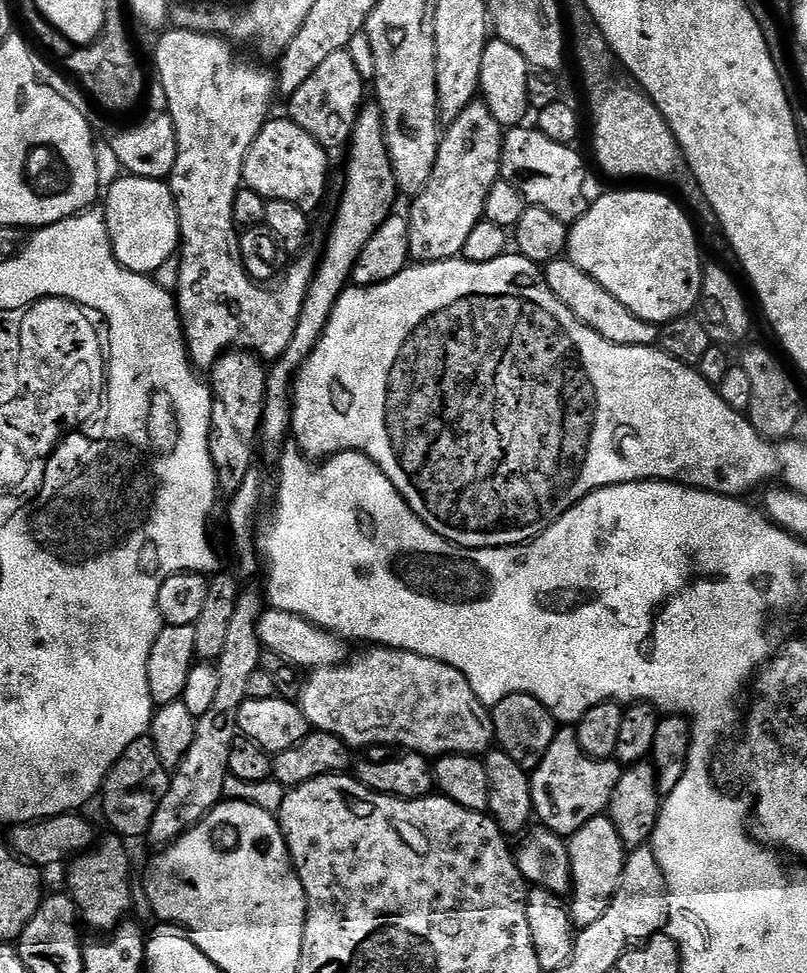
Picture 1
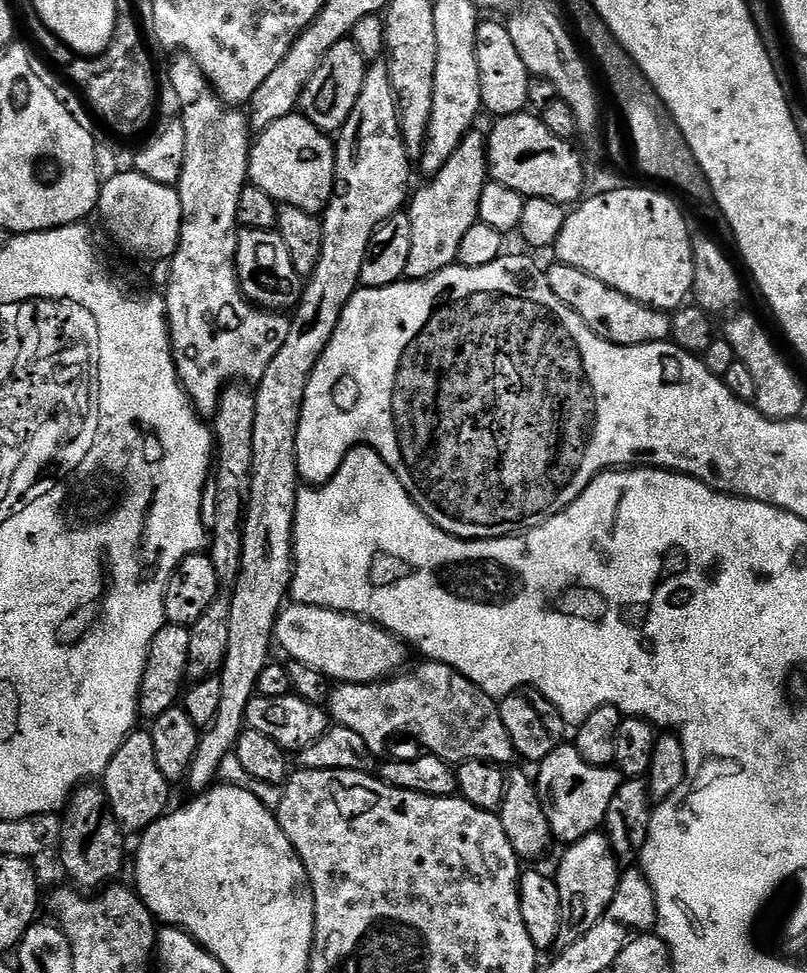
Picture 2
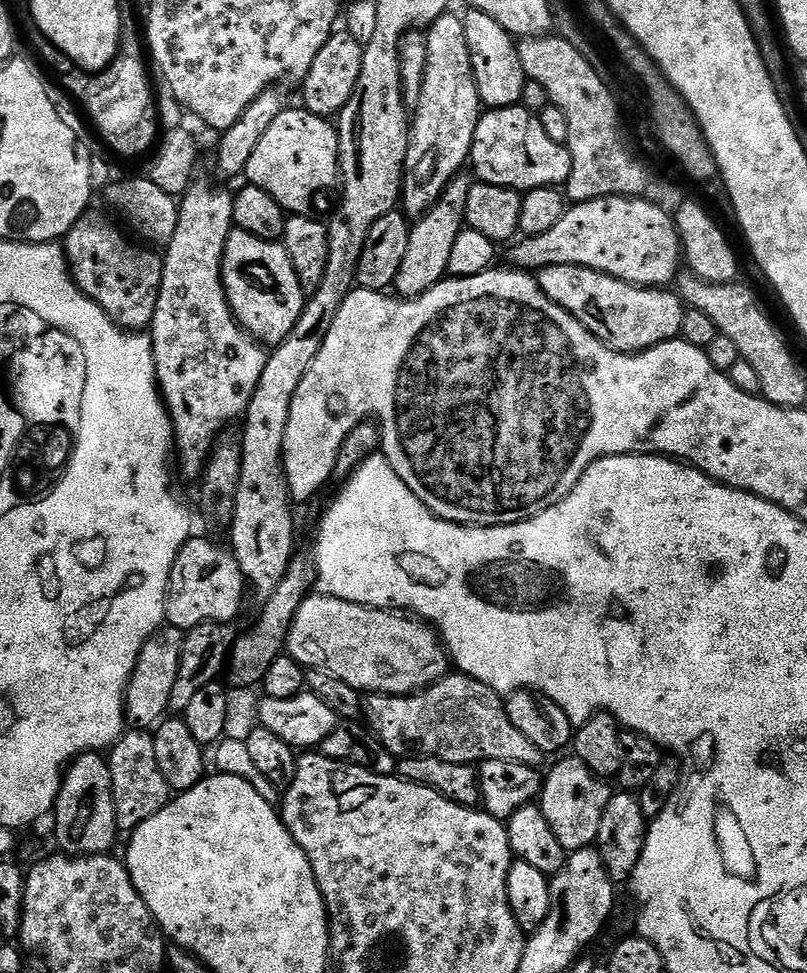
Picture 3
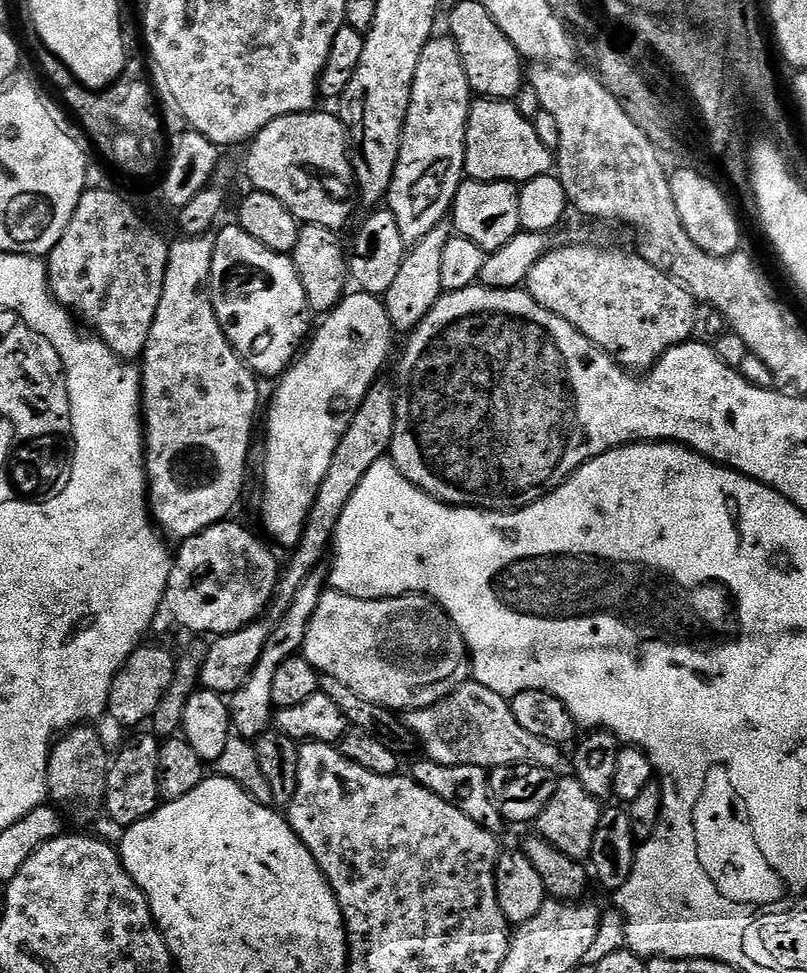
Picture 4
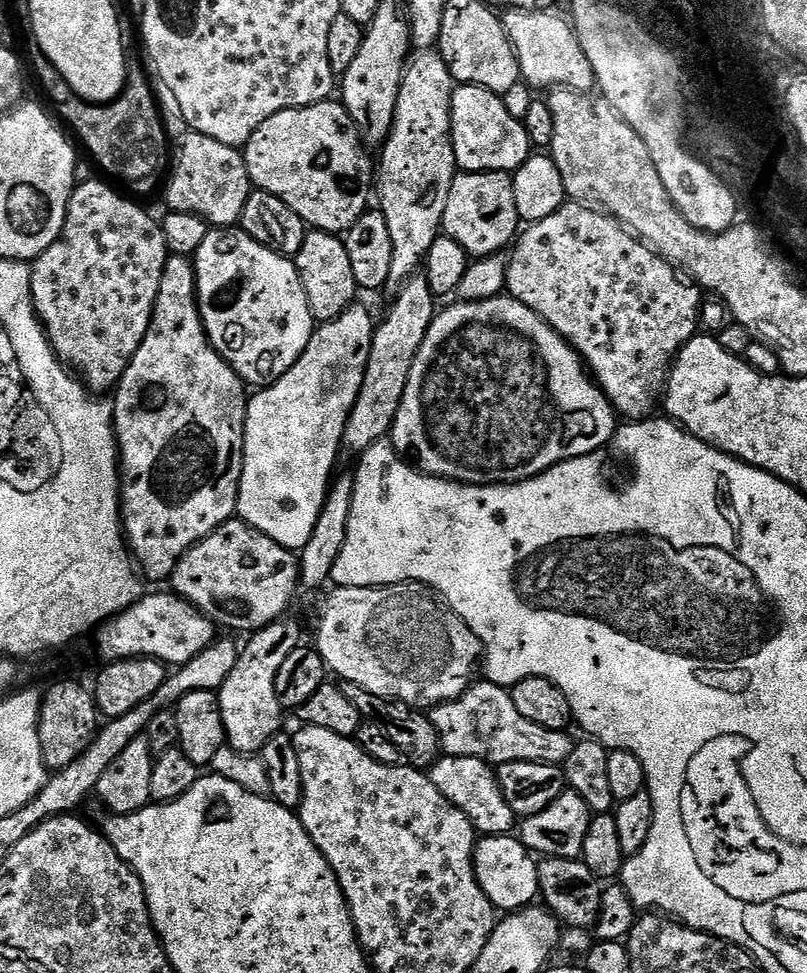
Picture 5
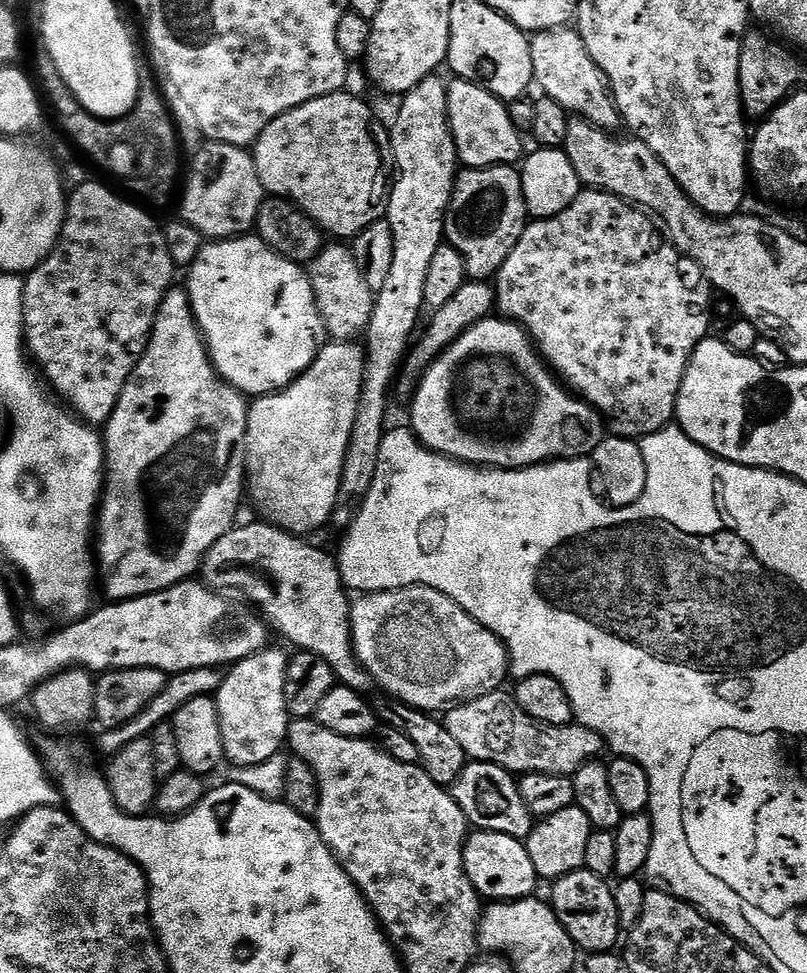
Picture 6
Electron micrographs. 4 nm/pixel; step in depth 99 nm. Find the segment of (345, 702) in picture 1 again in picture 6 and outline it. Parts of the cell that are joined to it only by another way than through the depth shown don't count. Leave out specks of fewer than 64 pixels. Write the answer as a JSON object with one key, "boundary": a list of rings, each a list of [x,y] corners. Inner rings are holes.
{"boundary":[[[504,690],[491,692],[447,709],[450,735],[462,746],[469,761],[497,764],[513,774],[541,772],[571,777],[586,762],[601,755],[602,741],[594,730],[575,722],[566,726],[540,724],[520,709],[515,695],[506,693]]]}

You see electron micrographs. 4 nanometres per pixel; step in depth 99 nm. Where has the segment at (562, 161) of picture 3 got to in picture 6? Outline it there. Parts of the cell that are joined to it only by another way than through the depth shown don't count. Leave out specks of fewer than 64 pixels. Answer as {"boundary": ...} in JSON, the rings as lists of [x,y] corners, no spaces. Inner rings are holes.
{"boundary":[[[456,78],[448,84],[448,125],[454,138],[457,161],[464,168],[493,168],[499,164],[516,166],[521,163],[525,155],[525,137],[514,126],[508,113],[508,104],[499,100],[494,94],[482,90],[482,86],[471,84],[468,80]]]}

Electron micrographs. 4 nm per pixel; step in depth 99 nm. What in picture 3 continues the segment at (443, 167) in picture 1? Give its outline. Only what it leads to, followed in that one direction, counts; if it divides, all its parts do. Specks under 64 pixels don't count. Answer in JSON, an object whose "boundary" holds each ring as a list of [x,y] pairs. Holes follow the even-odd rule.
{"boundary":[[[461,174],[448,183],[438,202],[434,202],[434,206],[430,206],[430,210],[411,225],[410,242],[394,285],[397,297],[411,298],[426,294],[426,290],[430,290],[448,276],[450,249],[458,239],[458,234],[466,226],[464,211],[470,187],[470,180],[467,180],[466,176]]]}

